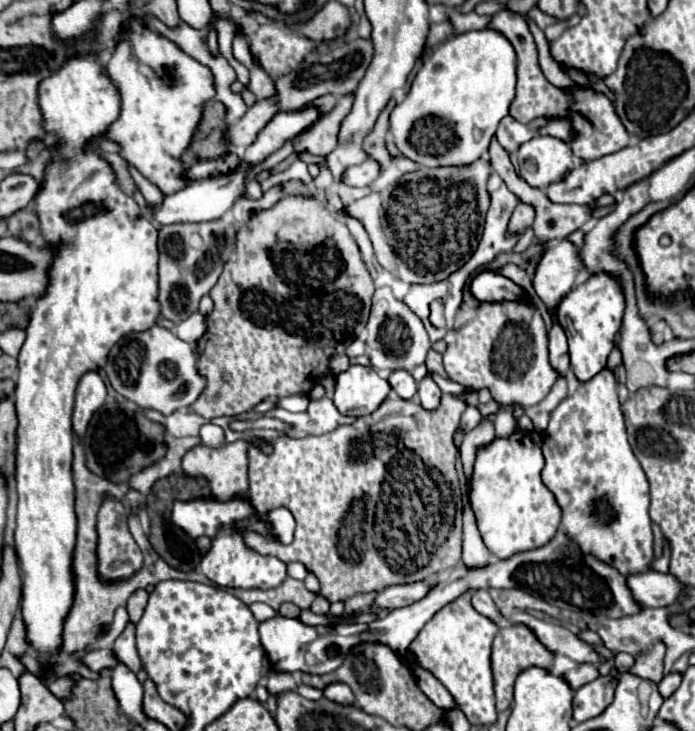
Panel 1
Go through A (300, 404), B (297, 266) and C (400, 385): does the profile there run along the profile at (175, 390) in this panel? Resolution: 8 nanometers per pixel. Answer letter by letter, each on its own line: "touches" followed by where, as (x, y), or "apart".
A: apart
B: touches (197, 367)
C: apart

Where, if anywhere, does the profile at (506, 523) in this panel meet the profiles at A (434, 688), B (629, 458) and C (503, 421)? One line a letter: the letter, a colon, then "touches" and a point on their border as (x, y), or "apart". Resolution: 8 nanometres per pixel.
A: apart
B: touches (549, 488)
C: touches (506, 436)

